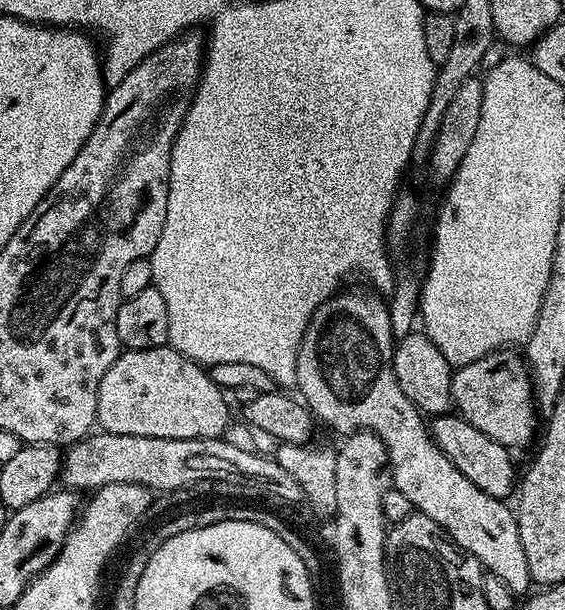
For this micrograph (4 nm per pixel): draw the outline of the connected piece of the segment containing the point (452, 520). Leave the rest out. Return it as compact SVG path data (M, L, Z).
M372 291L344 292L329 297L318 307L318 311L314 311L300 344L295 388L300 389L299 396L305 406L312 410L312 416L319 424L321 421L329 425L339 435L361 431L378 434L388 448L392 485L406 495L413 510L438 523L438 527L445 529L452 541L458 543L458 547L470 551L470 555L480 560L487 572L502 579L502 583L506 583L512 593L527 594L534 584L522 549L522 540L519 539L516 513L511 508L508 510L501 498L486 495L482 487L474 487L474 483L470 483L470 479L466 479L466 475L462 475L462 471L450 463L447 455L436 446L425 415L416 409L398 385L392 370L394 340L385 298Z

